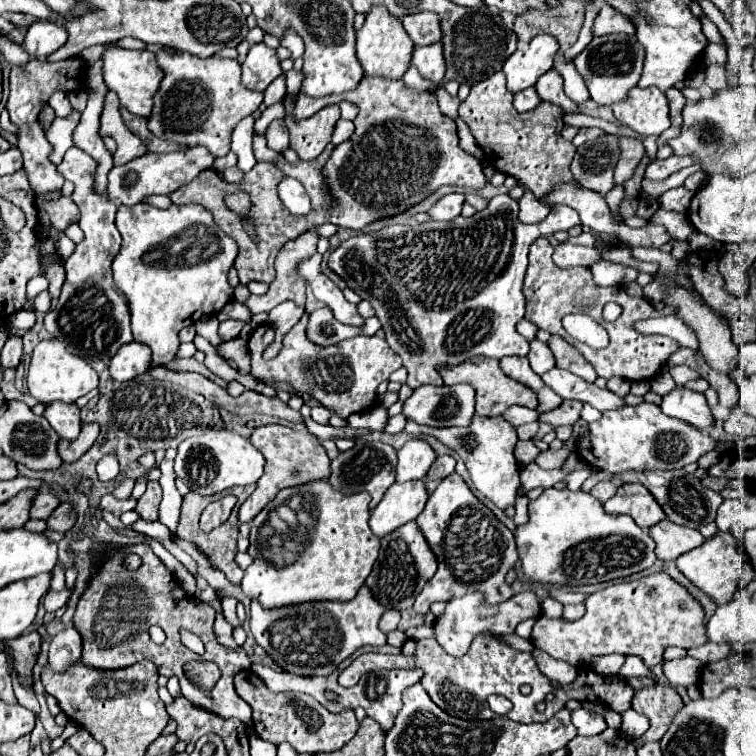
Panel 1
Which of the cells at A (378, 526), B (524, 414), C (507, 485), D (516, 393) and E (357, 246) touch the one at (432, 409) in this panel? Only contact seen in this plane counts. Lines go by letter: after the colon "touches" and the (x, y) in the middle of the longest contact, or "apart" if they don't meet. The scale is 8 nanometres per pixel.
A: apart
B: apart
C: touches (441, 427)
D: touches (470, 386)
E: touches (429, 384)

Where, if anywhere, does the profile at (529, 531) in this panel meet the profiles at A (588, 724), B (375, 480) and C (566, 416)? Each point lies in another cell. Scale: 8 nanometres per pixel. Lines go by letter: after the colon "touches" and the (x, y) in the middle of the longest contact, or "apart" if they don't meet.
A: apart
B: apart
C: apart

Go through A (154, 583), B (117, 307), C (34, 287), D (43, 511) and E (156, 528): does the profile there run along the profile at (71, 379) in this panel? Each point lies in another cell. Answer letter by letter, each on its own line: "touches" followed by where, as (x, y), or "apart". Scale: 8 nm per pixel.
A: apart
B: touches (72, 351)
C: apart
D: apart
E: apart

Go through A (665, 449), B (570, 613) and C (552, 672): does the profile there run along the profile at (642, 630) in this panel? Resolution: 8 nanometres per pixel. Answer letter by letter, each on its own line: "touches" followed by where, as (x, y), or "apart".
A: apart
B: touches (577, 618)
C: touches (556, 658)

